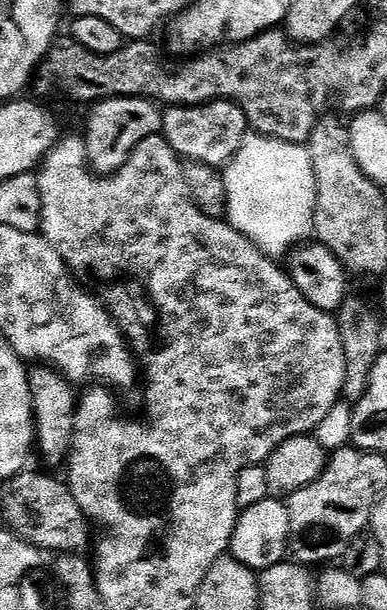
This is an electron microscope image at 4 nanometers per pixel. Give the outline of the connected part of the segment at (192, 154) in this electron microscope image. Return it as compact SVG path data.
M229 100L166 107L161 117L161 126L166 142L177 151L178 157L216 169L233 159L247 135L247 121L243 110Z

